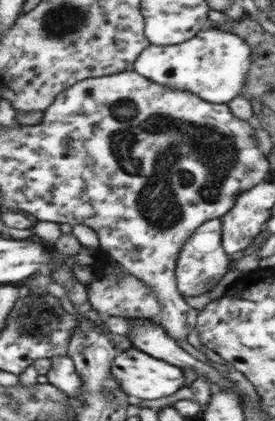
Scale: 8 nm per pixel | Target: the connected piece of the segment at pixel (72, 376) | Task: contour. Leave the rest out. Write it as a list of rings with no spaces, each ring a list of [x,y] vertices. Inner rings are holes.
[[[68,355],[50,359],[52,369],[46,374],[49,383],[60,389],[60,391],[64,391],[68,397],[78,397],[82,393],[80,387],[84,385],[84,382],[82,382],[80,374],[76,372],[72,359]]]

